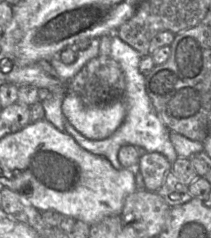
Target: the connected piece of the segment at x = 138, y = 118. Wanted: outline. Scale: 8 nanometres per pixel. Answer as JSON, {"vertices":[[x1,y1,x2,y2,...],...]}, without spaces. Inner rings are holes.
{"vertices":[[113,34,110,45,110,56,118,63,125,77,123,98,126,104,126,115,119,128,109,137,102,140,91,140,78,132,65,118,62,112,64,93,50,93,50,96,40,102,45,110,45,120,58,130,68,133,85,150,92,154,105,157,115,169,124,169,118,160,118,152,124,145,137,147,141,153,157,152,164,155,173,165,178,156,170,140,170,130,157,115,152,102,146,92,145,76,140,72,139,63,142,56,130,45]]}

